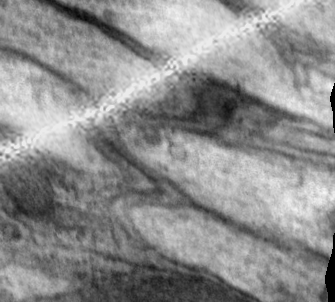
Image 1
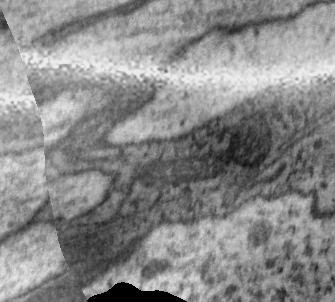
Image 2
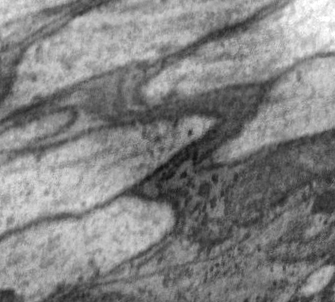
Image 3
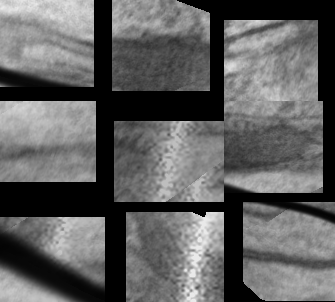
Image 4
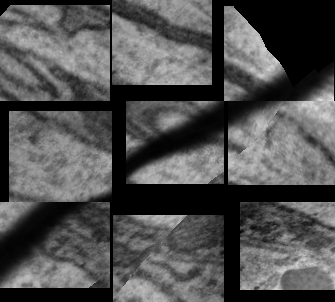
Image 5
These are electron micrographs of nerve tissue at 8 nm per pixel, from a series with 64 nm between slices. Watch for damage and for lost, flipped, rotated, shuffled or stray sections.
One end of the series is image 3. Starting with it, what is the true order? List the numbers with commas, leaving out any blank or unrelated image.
3, 4, 1, 5, 2

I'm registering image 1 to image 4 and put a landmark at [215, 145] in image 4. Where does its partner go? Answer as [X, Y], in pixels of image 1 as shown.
[152, 236]

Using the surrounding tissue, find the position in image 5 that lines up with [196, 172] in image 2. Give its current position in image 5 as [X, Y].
[99, 226]

